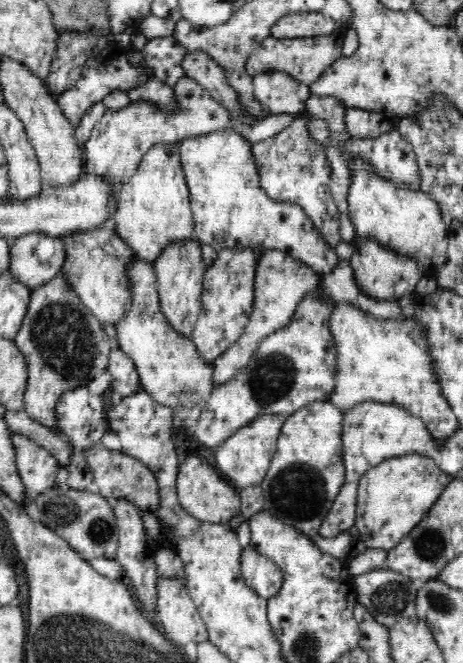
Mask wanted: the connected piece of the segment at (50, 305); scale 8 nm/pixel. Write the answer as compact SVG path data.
M62 273L32 291L28 312L13 342L27 364L24 393L27 416L62 434L57 428L55 406L58 398L68 390L87 387L102 370L106 370L115 344L104 333L102 323L84 307Z

